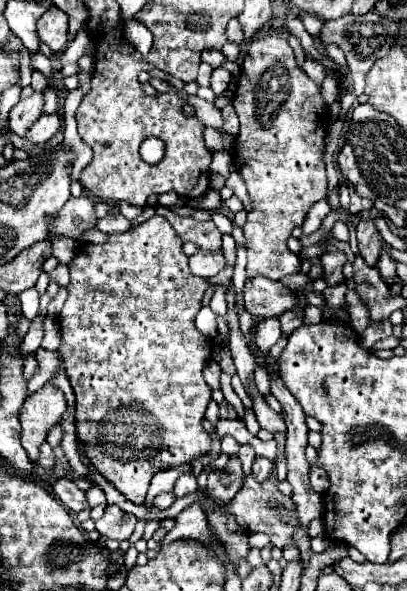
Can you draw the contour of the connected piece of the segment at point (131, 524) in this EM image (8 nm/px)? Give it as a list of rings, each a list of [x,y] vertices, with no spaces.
[[[107,506],[103,518],[95,522],[95,528],[99,530],[101,536],[121,542],[121,540],[129,540],[129,536],[135,530],[135,524],[137,518],[133,514],[127,514],[117,506]]]

